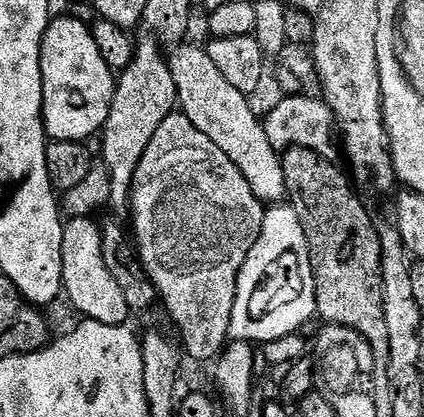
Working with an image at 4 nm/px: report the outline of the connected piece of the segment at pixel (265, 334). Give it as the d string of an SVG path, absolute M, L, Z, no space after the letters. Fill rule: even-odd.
M291 207L269 208L264 215L258 243L254 243L236 280L236 298L228 324L231 340L265 343L282 339L283 336L299 334L302 325L316 316L316 280L304 222L298 219ZM270 293L298 297L292 301L270 301Z

